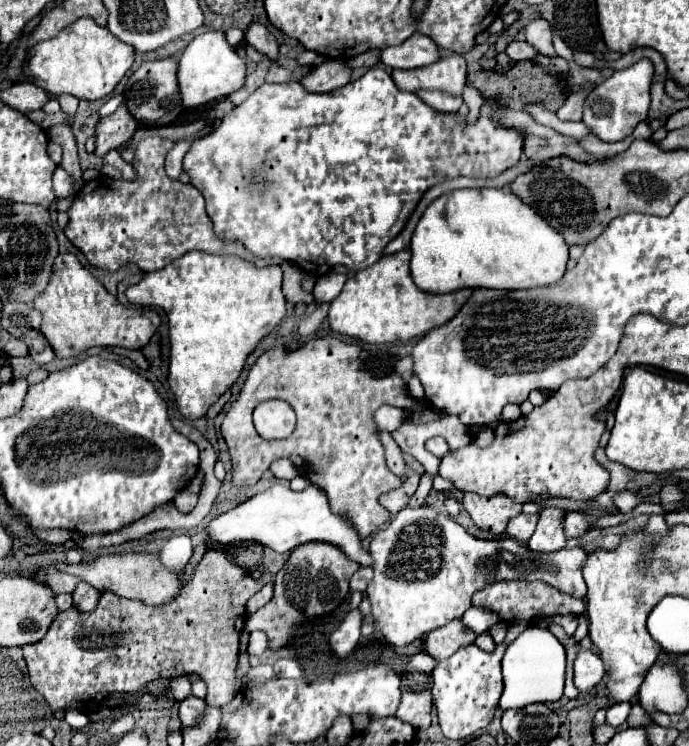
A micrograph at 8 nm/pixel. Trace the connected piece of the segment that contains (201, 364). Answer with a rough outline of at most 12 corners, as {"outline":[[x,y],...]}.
{"outline":[[189,251],[125,291],[169,317],[205,417],[287,315],[279,265]]}

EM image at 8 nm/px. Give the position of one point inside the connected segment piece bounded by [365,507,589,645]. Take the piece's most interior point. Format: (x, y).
(426, 566)

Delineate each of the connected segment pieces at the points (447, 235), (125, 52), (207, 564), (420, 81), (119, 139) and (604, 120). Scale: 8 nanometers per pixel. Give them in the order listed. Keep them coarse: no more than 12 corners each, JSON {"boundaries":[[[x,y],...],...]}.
{"boundaries":[[[509,189],[435,199],[411,239],[427,293],[531,289],[569,245]],[[81,17],[27,53],[27,77],[107,97],[135,49]],[[207,549],[175,599],[101,593],[23,647],[53,711],[197,673],[239,693],[269,581]],[[461,55],[419,69],[395,69],[399,89],[441,89],[461,95],[467,63]],[[121,103],[95,125],[95,155],[105,157],[133,137],[137,121]],[[653,63],[615,71],[585,101],[607,143],[647,119]]]}

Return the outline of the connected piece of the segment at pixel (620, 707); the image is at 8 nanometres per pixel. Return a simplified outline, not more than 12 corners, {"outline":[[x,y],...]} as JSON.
{"outline":[[631,703],[607,709],[607,723],[619,727],[629,715]]}

